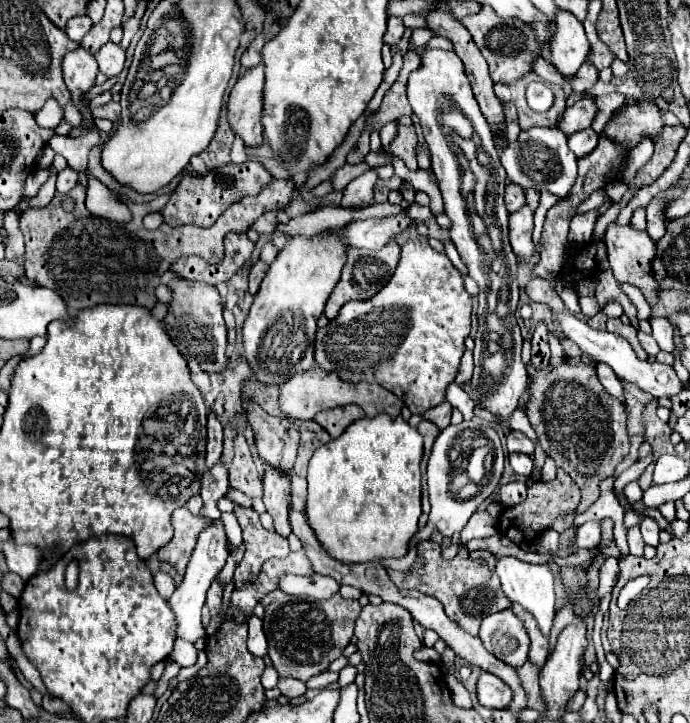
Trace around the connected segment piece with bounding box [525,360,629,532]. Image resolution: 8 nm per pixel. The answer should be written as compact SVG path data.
M563 360L557 366L547 364L543 368L529 364L527 372L531 378L531 396L525 404L525 414L535 428L543 450L549 450L555 464L563 468L581 488L579 508L571 516L563 516L557 524L553 524L553 530L565 532L573 528L575 516L583 514L597 500L599 482L609 478L615 466L629 454L625 428L627 414L625 406L599 386L591 364L569 364L569 360Z

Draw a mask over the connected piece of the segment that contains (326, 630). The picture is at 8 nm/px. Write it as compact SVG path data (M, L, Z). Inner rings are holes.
M275 590L263 596L261 604L265 608L263 630L275 670L283 678L297 678L301 682L325 672L327 666L341 656L339 650L349 644L355 620L361 614L361 604L357 600L345 600L341 594L335 594L329 600L307 602L305 596L289 596L281 590ZM331 648L337 652L329 652Z

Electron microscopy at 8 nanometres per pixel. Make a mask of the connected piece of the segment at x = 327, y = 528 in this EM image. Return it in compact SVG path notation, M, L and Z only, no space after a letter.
M379 412L373 418L359 418L355 420L339 438L329 440L325 446L321 446L313 458L309 460L309 474L307 474L307 482L309 482L309 494L307 494L307 520L311 524L311 528L317 532L317 538L321 540L321 544L325 544L325 550L333 556L339 558L341 562L369 562L373 558L399 558L403 556L407 550L407 542L411 540L411 536L419 530L419 516L421 516L421 456L423 456L423 436L419 434L417 428L409 426L409 422L405 422L401 416L391 418L385 412Z

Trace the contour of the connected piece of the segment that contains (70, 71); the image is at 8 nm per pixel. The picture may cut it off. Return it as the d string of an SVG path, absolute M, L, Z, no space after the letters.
M83 46L71 50L65 54L63 60L63 76L65 76L65 84L73 94L73 103L80 111L84 119L94 121L94 117L82 103L79 96L83 92L87 92L93 84L95 84L95 76L99 72L99 64L95 60L93 54L89 54Z

